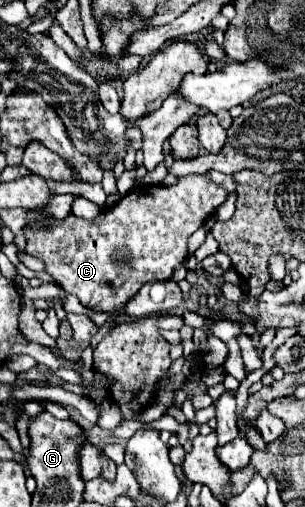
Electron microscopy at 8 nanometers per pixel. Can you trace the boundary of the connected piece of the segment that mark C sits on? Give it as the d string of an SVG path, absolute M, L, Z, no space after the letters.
M189 174L181 178L175 186L143 186L123 197L121 201L106 208L93 220L81 220L69 214L65 220L51 220L51 230L27 230L27 248L29 256L41 258L45 270L53 280L65 290L75 294L81 304L93 312L115 314L119 312L143 284L153 280L169 280L175 266L183 264L187 258L187 238L203 226L203 222L213 216L219 206L225 204L229 192L217 186L213 180L201 174Z

